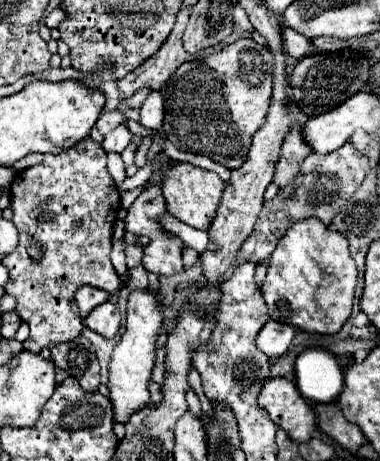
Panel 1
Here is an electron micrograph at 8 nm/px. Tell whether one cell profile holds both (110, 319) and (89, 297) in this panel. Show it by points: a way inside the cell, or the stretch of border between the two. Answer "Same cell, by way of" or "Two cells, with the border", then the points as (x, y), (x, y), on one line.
Two cells, with the border (83, 319), (86, 319), (88, 314), (94, 308), (100, 306), (100, 304), (113, 299)

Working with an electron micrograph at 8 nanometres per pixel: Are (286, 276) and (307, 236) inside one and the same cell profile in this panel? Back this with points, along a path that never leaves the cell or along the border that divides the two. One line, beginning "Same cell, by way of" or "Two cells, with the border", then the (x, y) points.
Same cell, by way of (297, 256)

